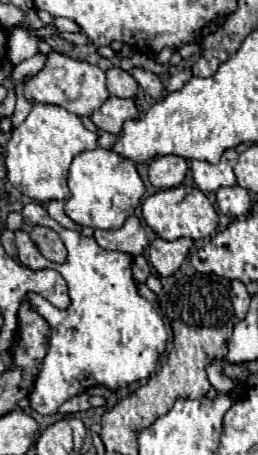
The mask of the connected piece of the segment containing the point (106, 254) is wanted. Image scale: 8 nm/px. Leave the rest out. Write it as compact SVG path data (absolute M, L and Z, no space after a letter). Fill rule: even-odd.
M26 204L22 216L26 224L48 226L58 232L68 248L66 264L54 264L40 254L28 232L16 232L16 246L22 264L32 270L52 268L60 272L68 284L72 300L70 308L62 312L40 294L28 294L32 308L52 326L50 350L42 362L42 370L30 394L32 408L40 414L54 414L62 402L80 394L80 388L86 390L90 386L104 384L112 390L118 390L148 378L156 368L158 358L166 350L168 334L158 302L144 300L136 290L136 282L132 280L132 256L104 250L96 244L94 238L86 238L80 232L62 228L40 204Z

